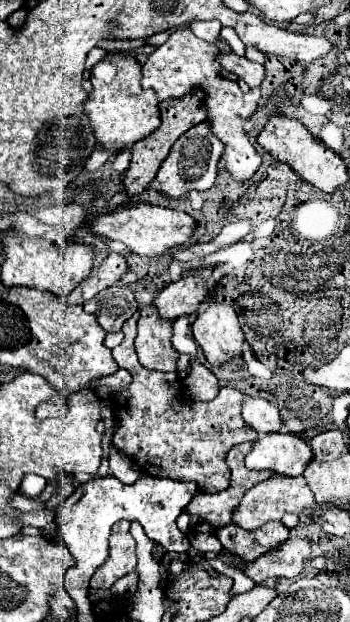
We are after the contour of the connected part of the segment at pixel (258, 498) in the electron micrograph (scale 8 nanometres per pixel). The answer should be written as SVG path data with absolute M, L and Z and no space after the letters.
M271 474L265 482L259 482L257 486L253 486L241 500L241 504L237 506L237 510L233 512L233 522L243 526L243 528L259 528L265 522L271 520L281 520L281 516L285 512L293 512L299 514L301 510L307 508L315 508L315 498L313 492L309 490L307 482L303 476L297 478L287 478L285 474Z

